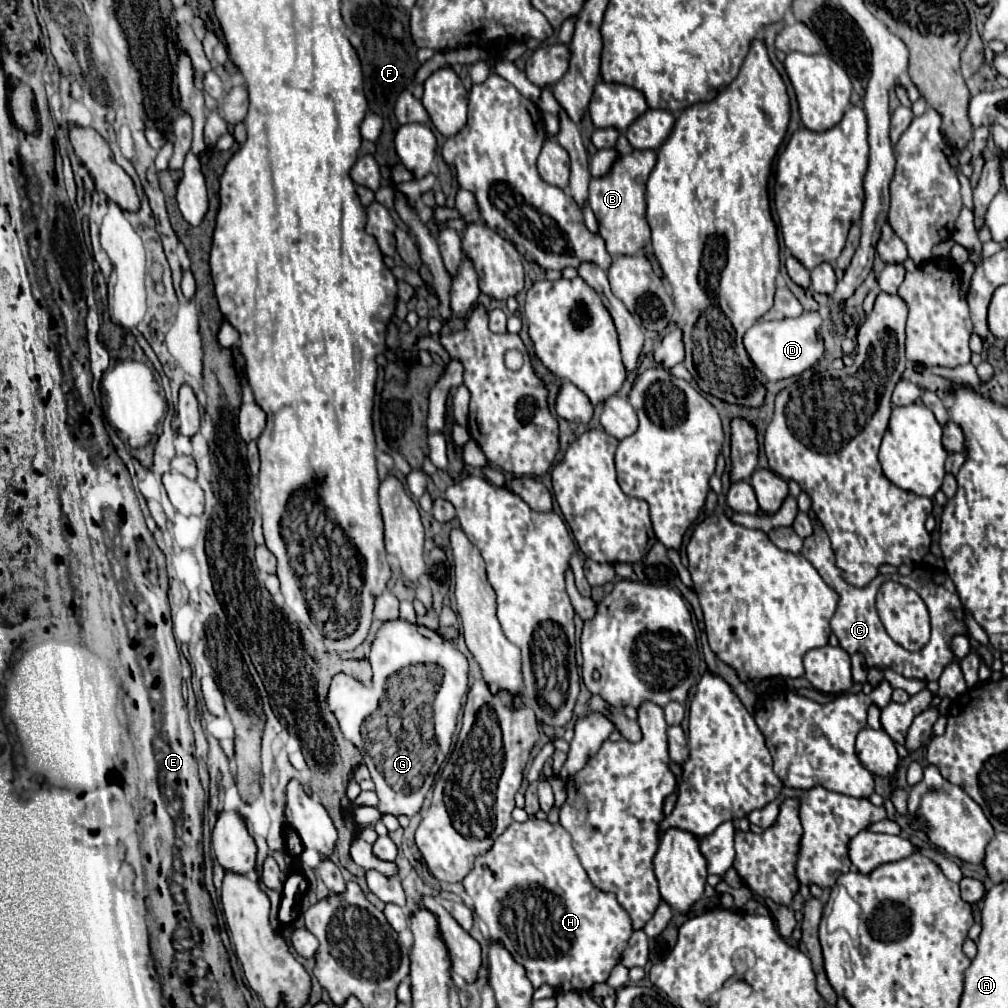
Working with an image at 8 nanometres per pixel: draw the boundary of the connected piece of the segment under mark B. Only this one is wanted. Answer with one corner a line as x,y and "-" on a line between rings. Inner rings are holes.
634,149
630,155
620,155
610,171
602,177
590,179
590,193
588,201
598,221
598,231
606,241
606,249
612,257
620,255
638,255
650,245
650,227
646,223
646,203
644,203
644,191
648,175
652,173
652,167
656,165
656,151

